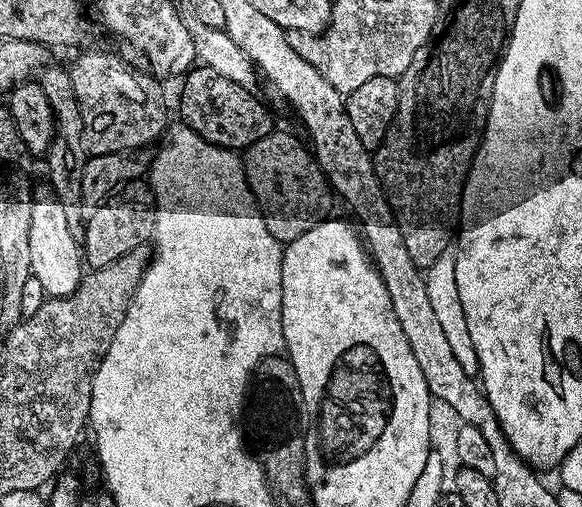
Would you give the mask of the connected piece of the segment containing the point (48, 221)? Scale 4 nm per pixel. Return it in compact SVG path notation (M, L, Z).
M36 199L33 204L33 218L29 221L29 262L31 275L41 282L48 297L72 296L85 275L85 256L80 241L69 230L69 218L65 218L62 200Z

